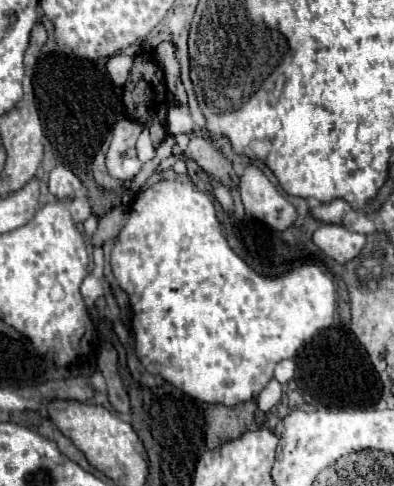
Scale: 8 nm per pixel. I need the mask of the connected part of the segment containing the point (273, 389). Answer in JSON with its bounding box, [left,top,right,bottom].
[258,380,282,412]

